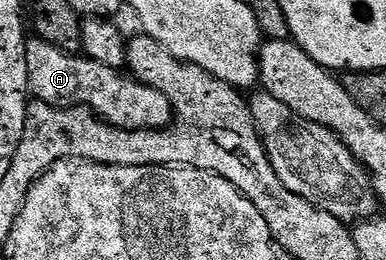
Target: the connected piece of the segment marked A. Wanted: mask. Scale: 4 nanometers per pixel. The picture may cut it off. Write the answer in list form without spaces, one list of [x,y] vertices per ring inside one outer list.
[[[37,38],[27,39],[26,61],[28,62],[28,92],[34,100],[42,100],[45,104],[52,104],[57,108],[87,107],[101,116],[112,126],[122,128],[125,132],[135,132],[145,128],[168,128],[174,118],[174,108],[168,98],[160,90],[152,90],[152,86],[141,84],[133,75],[125,74],[116,68],[104,66],[104,62],[96,62],[85,54],[65,52],[52,46],[46,40]]]

